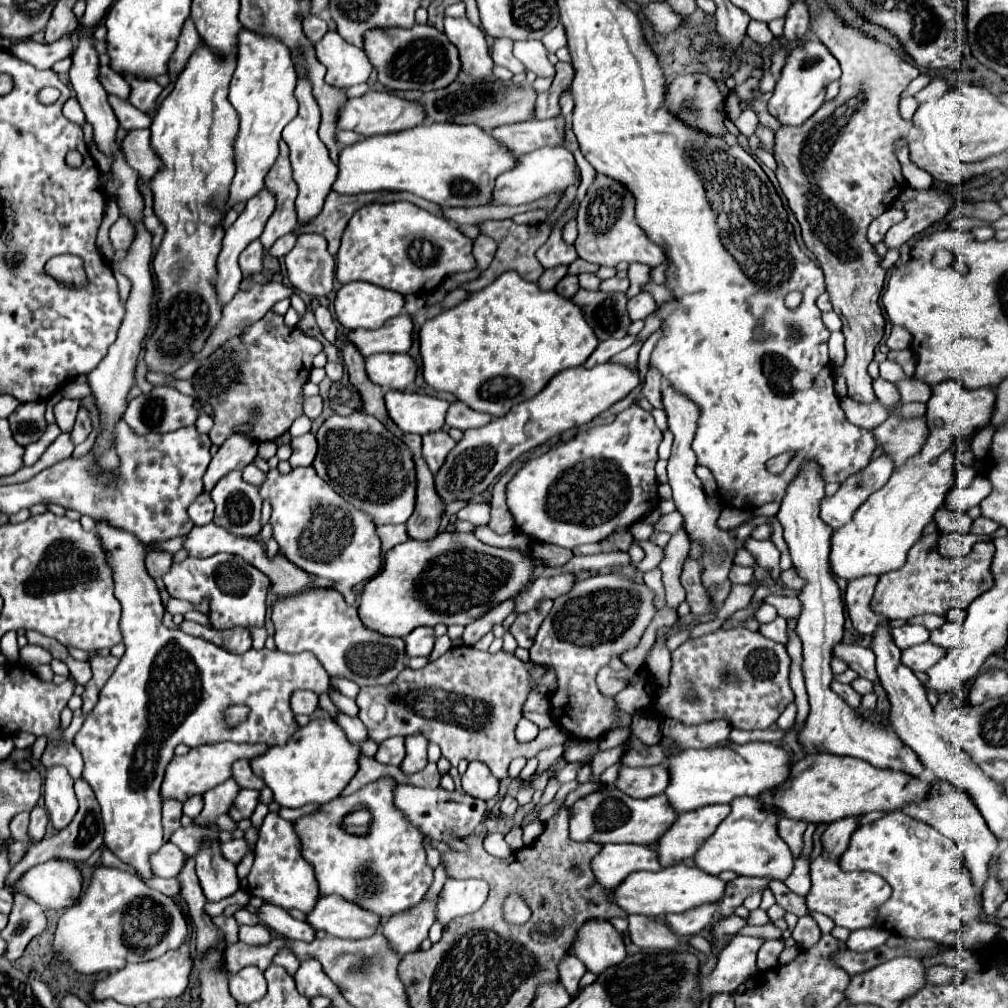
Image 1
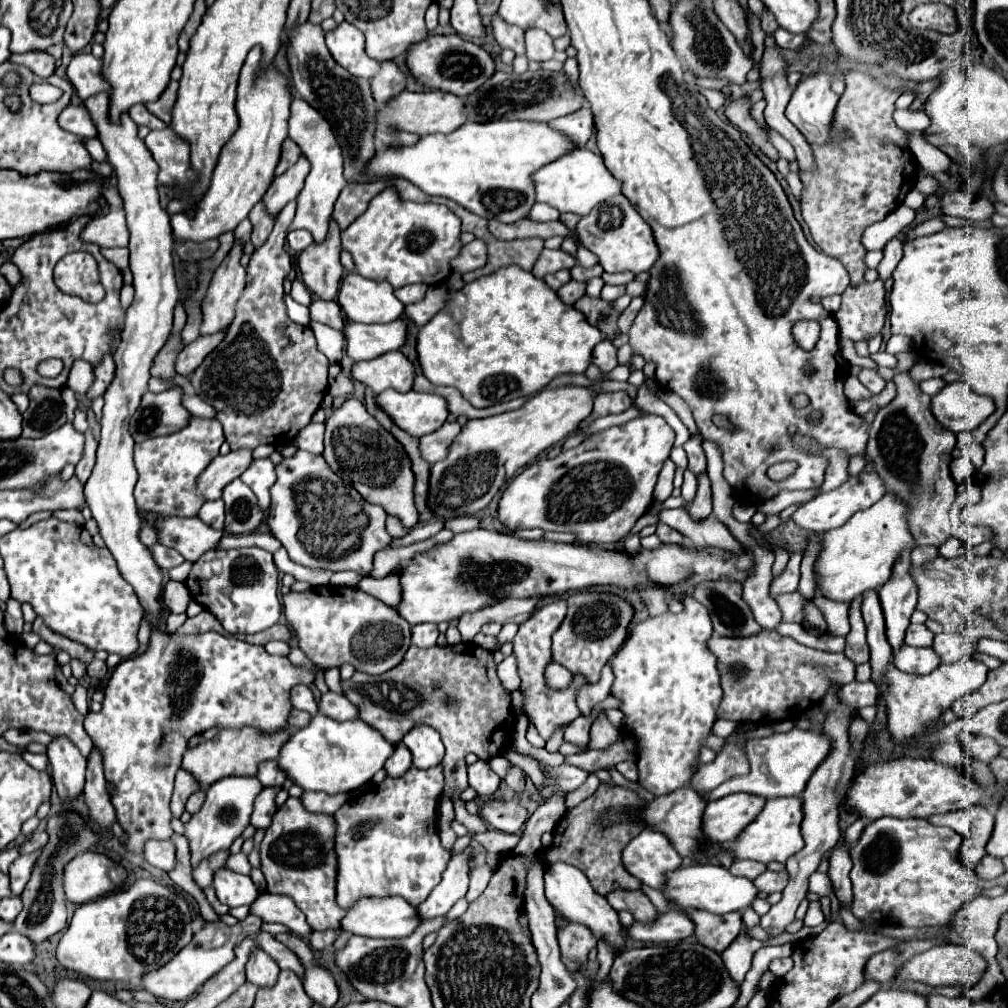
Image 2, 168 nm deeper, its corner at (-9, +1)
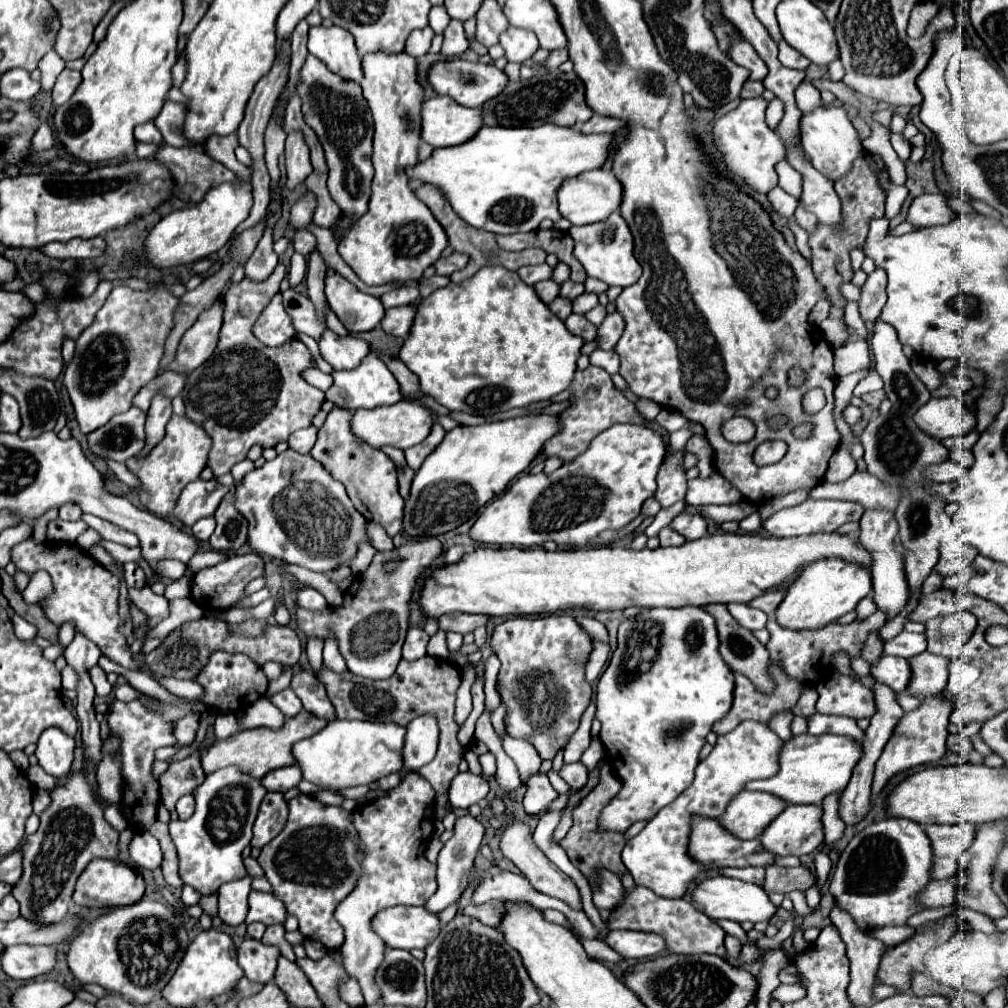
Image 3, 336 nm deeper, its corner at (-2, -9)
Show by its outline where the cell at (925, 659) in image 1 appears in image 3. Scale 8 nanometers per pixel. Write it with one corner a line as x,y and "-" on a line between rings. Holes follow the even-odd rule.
882,655
872,667
870,667
870,675
878,681
884,683
888,687
892,687
896,693
906,691
908,681
910,681
910,665
906,659
902,657
886,657

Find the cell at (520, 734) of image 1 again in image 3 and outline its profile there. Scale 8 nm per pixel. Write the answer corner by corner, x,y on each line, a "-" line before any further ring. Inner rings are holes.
566,613
542,615
542,617
510,617
494,627
490,647
500,659
502,667
498,673
498,693
506,705
506,733
516,739
524,739
534,745
542,761
554,759
554,755
566,747
572,733
578,729
582,713
590,705
592,685
586,683
586,663
594,649
592,637
580,627
580,623

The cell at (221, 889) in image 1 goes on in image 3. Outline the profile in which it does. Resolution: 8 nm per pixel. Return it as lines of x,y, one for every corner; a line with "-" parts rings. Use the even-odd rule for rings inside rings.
252,877
224,883
218,889
218,917
226,925
240,925
248,913
248,893

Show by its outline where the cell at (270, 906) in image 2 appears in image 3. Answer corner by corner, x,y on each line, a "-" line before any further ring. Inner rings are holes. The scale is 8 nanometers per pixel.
250,891
250,911
246,923
260,921
264,925
274,925
284,923
284,919
286,919
286,907
280,899
276,899
272,893

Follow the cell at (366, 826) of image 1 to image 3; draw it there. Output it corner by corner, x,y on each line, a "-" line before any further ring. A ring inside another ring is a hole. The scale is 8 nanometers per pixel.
414,771
386,797
370,801
354,809
352,821
366,851
362,859
362,875
356,889
336,907
334,917
344,927
344,969
358,981
368,1005
380,1001
376,987
376,967
384,961
386,943
372,931
372,919
378,911
394,905
424,905
436,893
436,865
424,857
426,845
434,833
434,795
430,783

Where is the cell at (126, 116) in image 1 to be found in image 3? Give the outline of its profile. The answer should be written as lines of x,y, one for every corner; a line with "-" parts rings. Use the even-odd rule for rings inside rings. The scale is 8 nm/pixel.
148,121
148,123
138,125
134,129
134,137
136,137
136,141
142,141
142,143
162,143
162,135
156,129
154,121

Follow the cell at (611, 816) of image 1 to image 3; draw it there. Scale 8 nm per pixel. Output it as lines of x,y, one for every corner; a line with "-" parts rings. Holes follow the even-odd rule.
698,817
692,823
690,855
704,865
716,865
716,867
768,867
776,861
776,855
764,851
758,839
750,841
736,839
736,835
728,835
728,831
724,831
724,827
720,827
718,821
706,817

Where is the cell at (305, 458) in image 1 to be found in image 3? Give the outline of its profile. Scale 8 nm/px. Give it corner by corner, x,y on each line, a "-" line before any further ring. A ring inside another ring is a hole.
314,425
306,427
306,429
300,429
300,431
294,431
290,437
288,437
288,443
294,451
298,453
310,453
310,449
314,447
316,443
316,433
318,429

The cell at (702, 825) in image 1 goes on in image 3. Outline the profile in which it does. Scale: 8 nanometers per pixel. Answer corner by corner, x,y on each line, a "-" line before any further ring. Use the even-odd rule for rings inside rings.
742,791
736,799
732,799
718,821
740,839
756,839
784,809
786,803
780,803
776,795
768,795
764,791

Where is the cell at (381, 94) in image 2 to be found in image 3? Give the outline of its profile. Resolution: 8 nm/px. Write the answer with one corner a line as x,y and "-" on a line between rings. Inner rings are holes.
380,51
362,57
364,77
360,85
374,115
372,163
376,175
372,181
370,209
340,241
338,253
366,285
420,279
424,269
430,267
448,245
444,229
428,211
428,207
416,199
416,193
410,187
410,179
406,175
406,169
418,163
418,147
422,143
420,113
424,89
418,83
416,65
418,61
404,51
400,55
388,55

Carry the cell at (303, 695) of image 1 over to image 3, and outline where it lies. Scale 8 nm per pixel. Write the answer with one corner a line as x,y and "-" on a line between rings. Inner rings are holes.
288,687
288,689
284,689
284,691
278,691
278,693
274,693
274,695
270,695
270,701
286,715
286,717
294,717
294,715
298,715
300,711
302,711
302,703
300,703
300,699
296,697
296,693

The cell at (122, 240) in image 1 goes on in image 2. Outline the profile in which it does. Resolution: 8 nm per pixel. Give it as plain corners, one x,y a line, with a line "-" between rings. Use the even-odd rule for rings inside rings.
111,209
105,217
89,221
83,231
83,241
97,243
101,247
127,247
129,229
125,223
125,211

